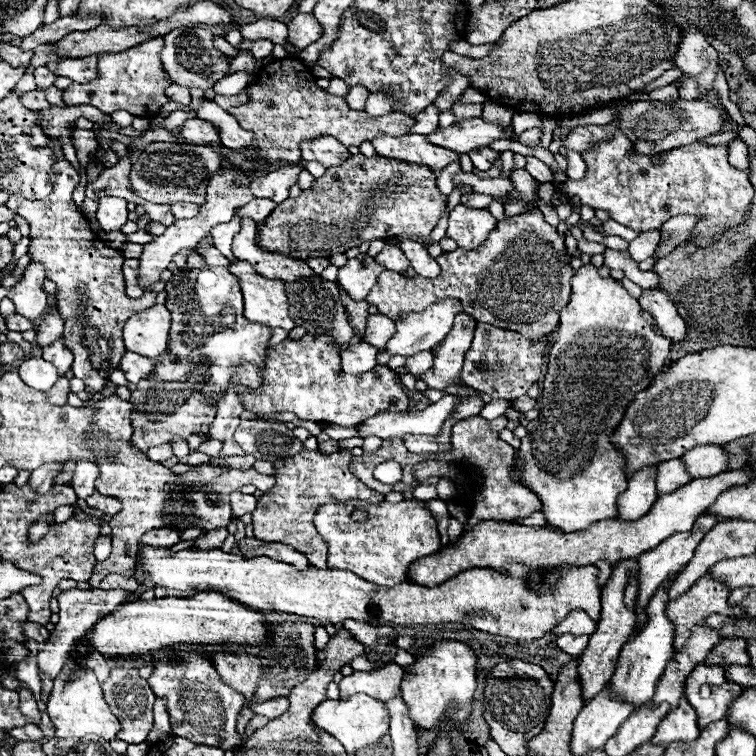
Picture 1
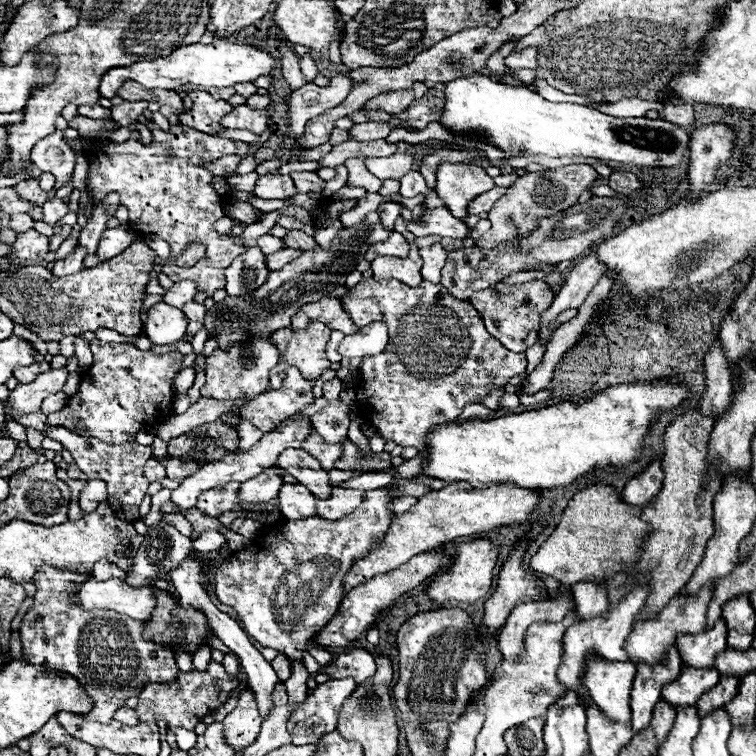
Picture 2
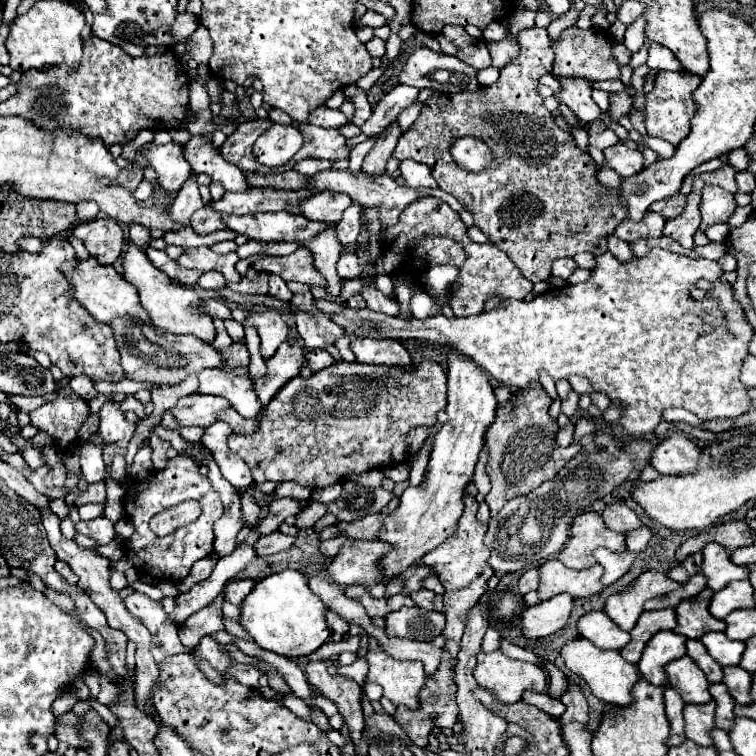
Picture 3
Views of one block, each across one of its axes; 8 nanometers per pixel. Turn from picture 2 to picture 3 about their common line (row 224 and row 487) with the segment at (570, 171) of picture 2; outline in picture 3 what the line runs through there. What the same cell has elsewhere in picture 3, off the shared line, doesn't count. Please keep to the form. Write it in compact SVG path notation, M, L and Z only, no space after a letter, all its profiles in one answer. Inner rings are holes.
M532 384L528 392L514 392L510 400L496 410L496 420L488 428L484 446L488 448L488 466L486 472L492 482L492 490L484 496L490 506L490 514L496 516L498 510L518 494L528 494L538 488L542 482L554 478L558 470L580 452L580 444L572 442L570 446L558 446L556 434L560 430L558 422L548 414L552 398L544 392L540 384Z

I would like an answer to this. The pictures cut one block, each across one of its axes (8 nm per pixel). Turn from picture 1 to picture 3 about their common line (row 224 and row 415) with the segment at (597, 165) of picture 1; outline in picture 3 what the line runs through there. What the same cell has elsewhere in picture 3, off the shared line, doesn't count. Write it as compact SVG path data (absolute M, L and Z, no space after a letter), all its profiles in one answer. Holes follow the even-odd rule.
M652 248L646 256L642 258L632 258L630 262L620 262L616 260L610 252L602 254L596 258L598 266L596 270L592 270L592 278L588 282L582 282L582 284L574 284L574 286L564 286L564 288L550 288L548 292L536 296L534 300L526 302L526 300L504 300L504 308L494 308L492 312L482 312L482 314L476 314L476 316L466 316L466 318L446 318L444 314L438 314L438 316L432 316L432 318L426 318L426 320L418 320L418 318L410 318L410 320L404 320L400 316L388 316L388 314L382 314L382 312L374 312L374 310L354 310L354 308L344 308L342 312L338 314L328 314L328 318L332 322L336 322L340 328L346 330L348 336L358 336L358 338L394 338L394 340L420 340L420 342L426 342L426 344L440 344L440 346L448 346L448 344L456 344L456 348L460 348L460 352L464 352L464 356L472 356L472 360L484 368L486 372L490 372L498 382L506 384L510 390L522 390L522 388L528 388L532 380L538 380L538 370L548 370L550 376L554 380L560 380L560 378L568 378L570 374L580 374L580 376L586 376L590 380L590 384L594 386L596 392L604 392L612 402L620 402L622 408L624 408L624 416L618 420L618 428L630 436L646 436L650 434L656 424L660 422L662 418L662 412L666 408L672 408L672 406L680 406L680 408L686 408L690 410L692 414L696 414L698 418L702 420L712 420L712 418L730 418L730 416L740 416L744 414L748 408L750 408L750 398L746 394L746 386L740 382L740 366L742 366L742 360L744 356L748 354L748 344L750 344L750 338L754 334L754 328L748 324L748 320L744 318L744 310L742 306L734 300L732 296L732 288L722 284L718 280L718 276L722 274L722 268L718 266L718 262L712 262L712 260L706 260L706 258L688 258L688 256L680 256L680 254L674 254L670 250L660 250L660 248ZM700 278L706 278L710 282L714 282L714 288L710 292L710 298L706 300L692 300L688 298L688 292L690 292L690 286L696 284Z

